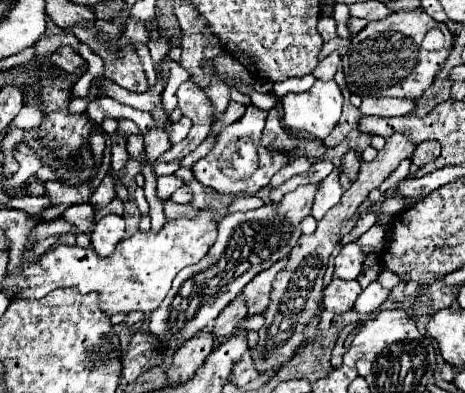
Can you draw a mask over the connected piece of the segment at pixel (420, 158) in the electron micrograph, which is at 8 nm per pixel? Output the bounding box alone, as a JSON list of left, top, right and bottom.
[412,141,440,167]

